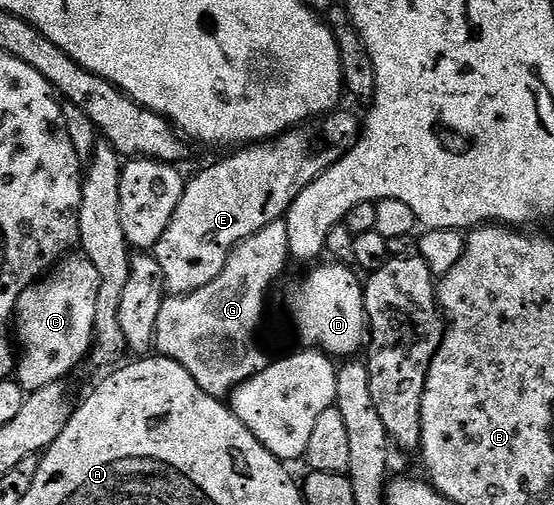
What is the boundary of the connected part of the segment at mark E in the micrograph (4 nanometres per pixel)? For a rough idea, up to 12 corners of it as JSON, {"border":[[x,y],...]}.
{"border":[[330,112],[327,146],[292,129],[186,180],[153,248],[163,286],[214,281],[237,244],[280,222],[353,149]]}

